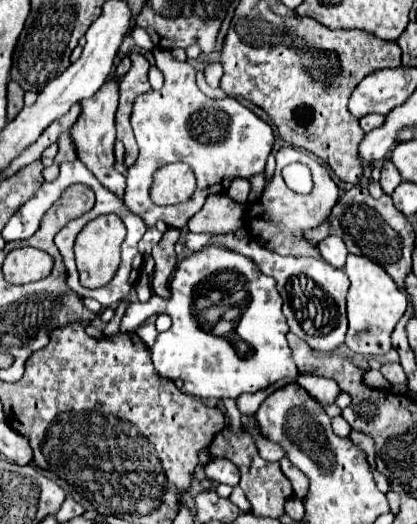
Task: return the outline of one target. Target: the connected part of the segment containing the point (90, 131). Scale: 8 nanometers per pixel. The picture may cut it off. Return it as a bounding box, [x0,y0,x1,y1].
[71,78,125,198]

